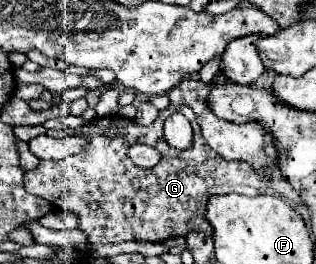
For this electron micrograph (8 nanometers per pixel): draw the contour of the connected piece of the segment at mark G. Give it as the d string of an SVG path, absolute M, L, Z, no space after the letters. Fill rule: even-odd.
M169 106L161 112L161 116L151 124L151 126L139 126L131 120L119 120L115 118L95 118L91 124L83 126L79 130L81 136L91 138L89 144L85 146L83 152L73 154L65 160L59 162L41 162L35 170L25 172L25 190L41 196L45 200L49 200L51 204L57 204L65 210L71 210L79 216L79 230L83 230L89 236L89 242L101 242L101 244L111 244L111 242L127 242L127 240L143 240L143 242L165 242L167 238L173 236L185 236L191 230L201 230L205 234L211 234L211 224L205 218L205 204L209 200L207 188L213 184L227 184L227 186L237 186L237 184L247 184L253 188L259 188L261 192L265 188L269 188L269 184L265 182L265 178L259 178L259 174L243 162L227 162L223 160L219 154L215 154L207 144L203 144L201 140L195 140L195 146L179 152L167 146L167 142L163 140L163 122L167 116L171 116L173 112L181 112L185 114L189 120L191 116L195 116L191 112L191 108L183 108L183 106ZM133 144L147 144L153 146L161 152L161 162L151 168L151 170L141 170L137 168L129 156L127 150ZM89 202L97 202L99 208L91 210Z

